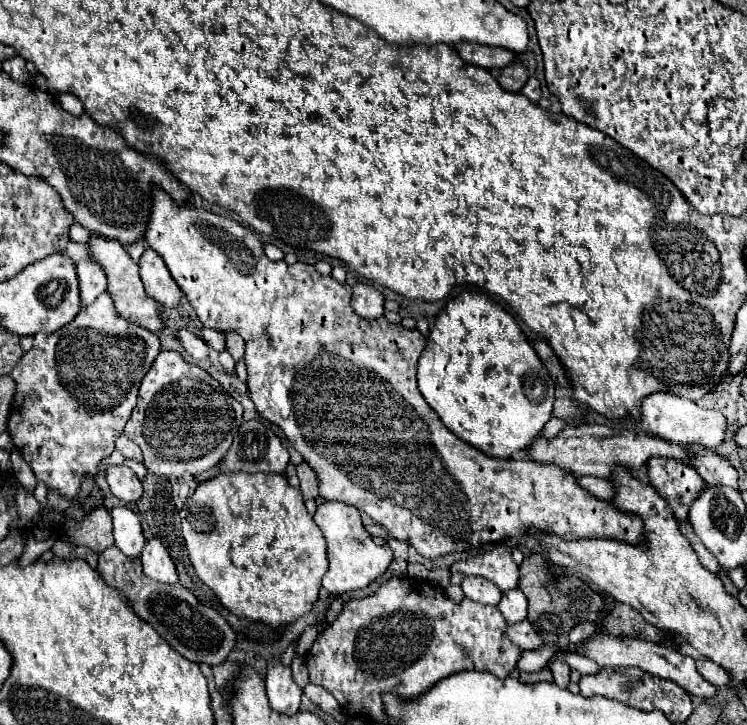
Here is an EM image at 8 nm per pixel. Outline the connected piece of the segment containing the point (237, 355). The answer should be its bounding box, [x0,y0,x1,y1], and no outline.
[226,332,244,362]

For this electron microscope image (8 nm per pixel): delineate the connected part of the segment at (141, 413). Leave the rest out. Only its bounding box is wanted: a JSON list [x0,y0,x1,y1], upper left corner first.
[124,352,242,478]

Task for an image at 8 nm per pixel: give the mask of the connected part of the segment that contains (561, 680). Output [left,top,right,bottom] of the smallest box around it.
[550,662,570,688]

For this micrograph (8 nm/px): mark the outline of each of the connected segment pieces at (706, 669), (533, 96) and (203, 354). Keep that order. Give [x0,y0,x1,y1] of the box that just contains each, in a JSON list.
[[696,658,730,688],[520,76,540,102],[180,330,208,360]]

